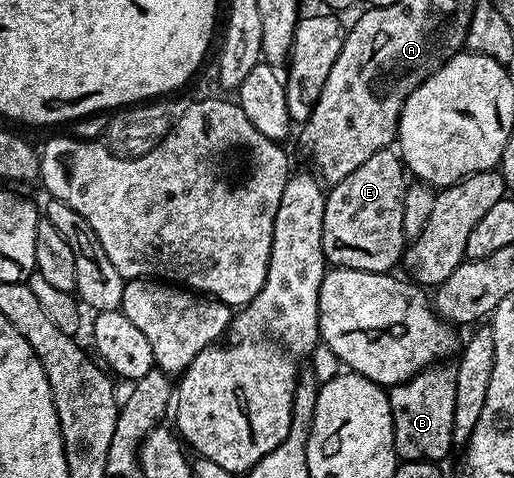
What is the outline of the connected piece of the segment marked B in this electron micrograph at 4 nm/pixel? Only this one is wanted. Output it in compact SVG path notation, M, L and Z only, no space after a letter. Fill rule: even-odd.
M438 363L421 370L409 381L388 390L391 419L393 420L393 449L401 461L444 462L444 457L455 449L453 424L455 423L456 368Z

